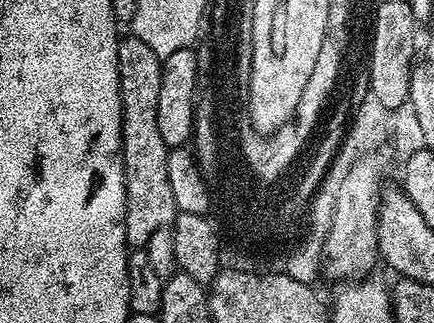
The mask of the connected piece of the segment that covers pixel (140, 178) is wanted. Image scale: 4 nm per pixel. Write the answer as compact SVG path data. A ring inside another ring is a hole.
M133 35L123 36L118 43L118 74L122 104L122 166L126 176L126 243L131 250L149 243L154 231L173 226L179 210L168 183L168 150L160 139L156 123L156 103L160 103L160 79L163 58Z

